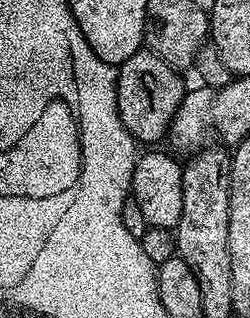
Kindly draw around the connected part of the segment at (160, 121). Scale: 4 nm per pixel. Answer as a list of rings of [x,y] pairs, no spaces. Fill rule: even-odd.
[[[148,48],[137,50],[135,56],[121,63],[117,71],[119,116],[129,135],[138,143],[157,144],[160,138],[162,141],[168,135],[175,112],[187,93],[187,85],[177,74],[180,74],[178,67]]]

